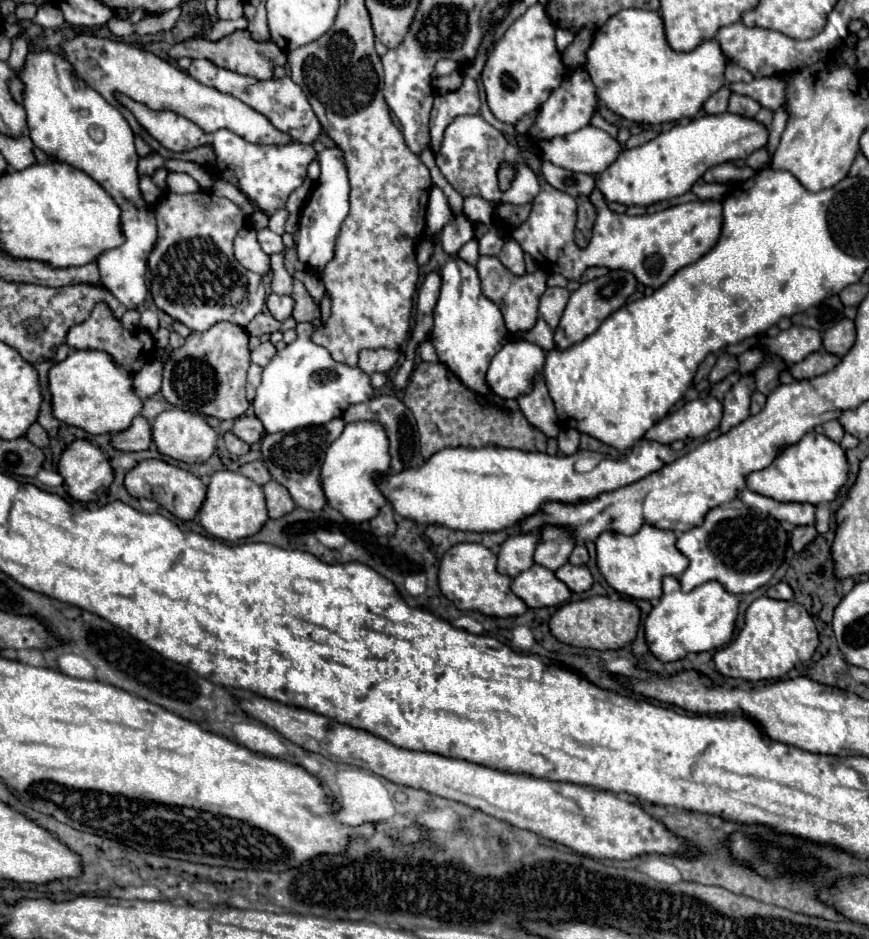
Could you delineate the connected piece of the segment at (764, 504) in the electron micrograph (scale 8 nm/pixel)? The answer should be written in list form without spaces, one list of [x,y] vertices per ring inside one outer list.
[[[748,488],[740,490],[738,498],[750,508],[758,508],[758,510],[774,516],[776,520],[786,520],[794,526],[806,526],[806,524],[816,522],[816,506],[812,506],[812,504],[796,504],[796,502],[784,504],[784,502],[776,502],[768,496],[756,494]]]

